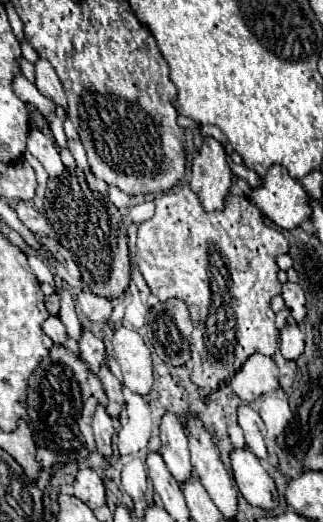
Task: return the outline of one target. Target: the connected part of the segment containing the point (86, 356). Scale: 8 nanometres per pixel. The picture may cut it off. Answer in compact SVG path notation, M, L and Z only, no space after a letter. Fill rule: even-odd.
M84 330L82 340L80 340L80 358L92 370L92 374L98 374L100 366L106 362L106 346L104 346L104 342L100 338L96 338L88 330Z

